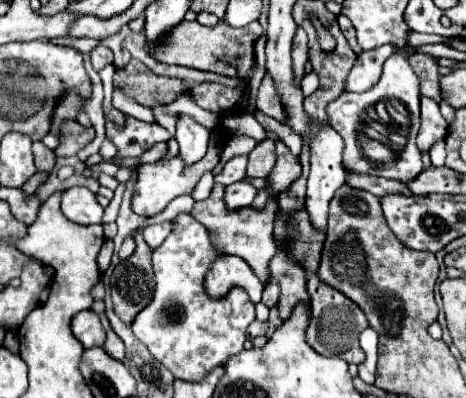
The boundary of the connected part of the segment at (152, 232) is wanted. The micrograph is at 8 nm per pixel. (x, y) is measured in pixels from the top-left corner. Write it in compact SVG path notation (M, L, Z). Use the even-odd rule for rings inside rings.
M160 222L160 224L150 224L144 228L144 240L148 242L150 248L158 248L166 238L168 234L174 230L174 224L172 222Z

